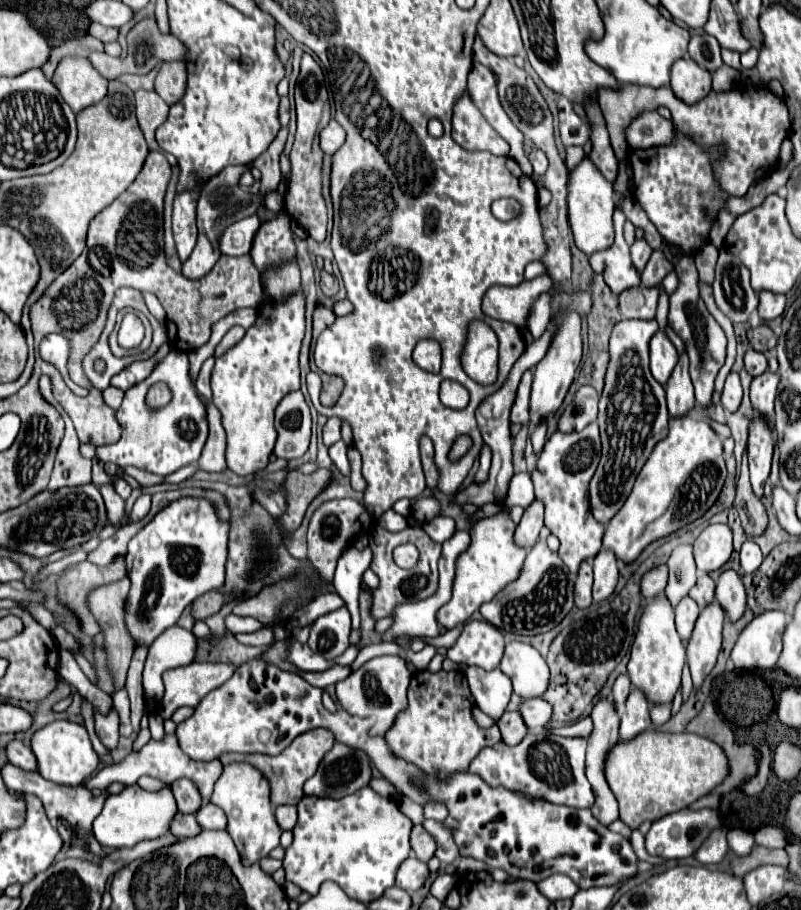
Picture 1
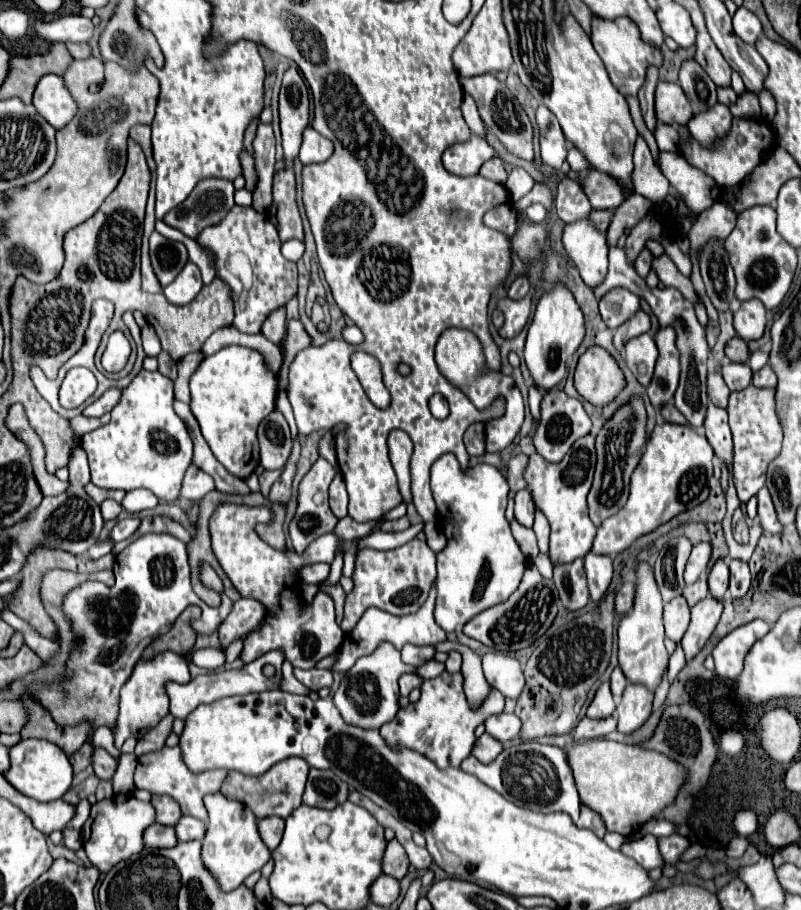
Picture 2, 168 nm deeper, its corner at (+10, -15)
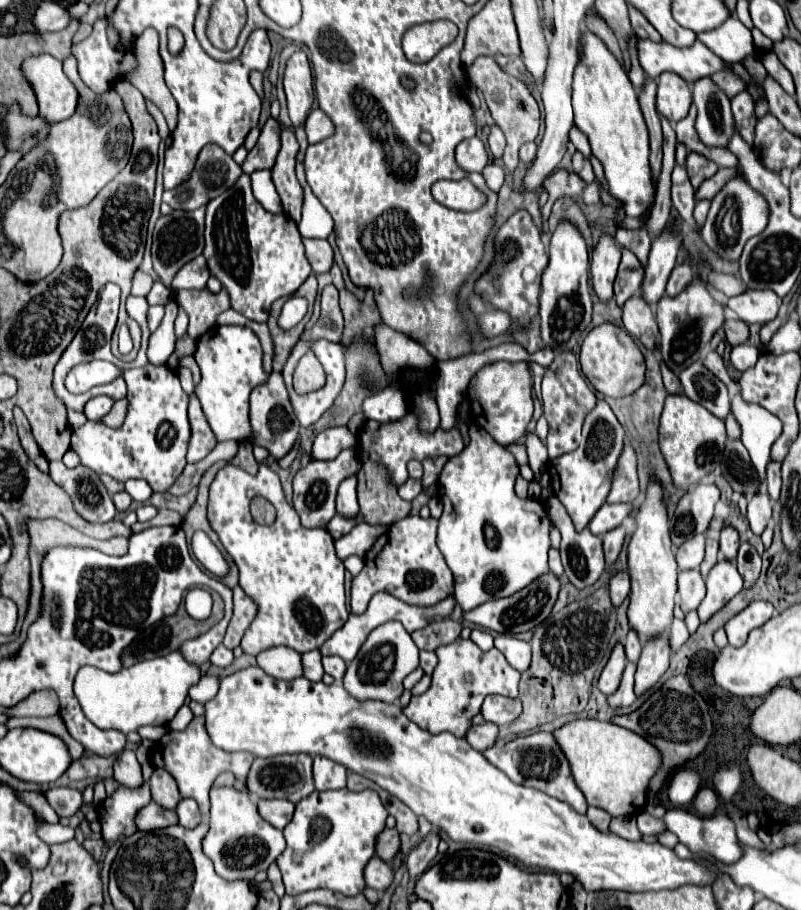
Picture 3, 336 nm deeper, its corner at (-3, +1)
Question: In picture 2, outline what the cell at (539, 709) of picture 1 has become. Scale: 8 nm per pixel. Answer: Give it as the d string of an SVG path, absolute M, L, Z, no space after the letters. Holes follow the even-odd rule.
M496 714L496 716L488 716L484 720L484 728L490 736L494 736L500 742L510 742L518 736L520 732L520 718L516 714Z

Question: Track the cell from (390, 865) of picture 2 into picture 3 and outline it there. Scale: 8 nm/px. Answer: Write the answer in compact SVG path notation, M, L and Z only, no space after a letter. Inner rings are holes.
M385 828L377 838L377 856L385 862L393 862L393 856L401 852L401 838L395 828Z

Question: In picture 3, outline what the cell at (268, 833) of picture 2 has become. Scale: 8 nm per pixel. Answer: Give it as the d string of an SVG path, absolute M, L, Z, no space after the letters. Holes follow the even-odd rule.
M259 800L259 814L277 830L283 830L291 818L293 818L293 810L295 804L289 800Z

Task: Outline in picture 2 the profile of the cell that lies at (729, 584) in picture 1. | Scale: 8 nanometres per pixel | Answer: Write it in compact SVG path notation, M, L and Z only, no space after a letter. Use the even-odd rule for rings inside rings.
M716 560L714 566L710 568L708 588L710 588L712 596L718 596L718 600L724 598L724 594L728 590L728 564L724 560Z

